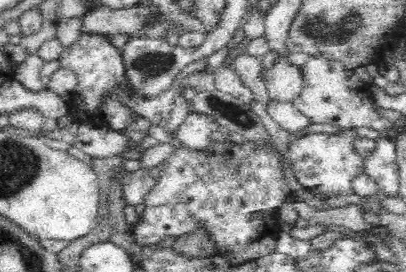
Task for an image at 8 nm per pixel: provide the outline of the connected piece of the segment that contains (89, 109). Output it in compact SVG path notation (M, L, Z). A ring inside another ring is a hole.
M81 34L74 45L64 50L62 56L59 58L59 66L60 68L71 70L77 75L75 93L71 95L68 105L68 114L71 116L73 122L93 125L95 127L105 127L107 131L111 129L103 121L101 110L103 110L105 98L113 96L115 90L121 90L121 88L128 89L133 98L141 97L143 100L153 98L153 96L148 96L148 94L130 88L131 84L127 78L120 50L111 45L108 38Z

